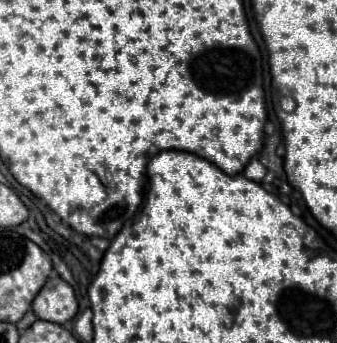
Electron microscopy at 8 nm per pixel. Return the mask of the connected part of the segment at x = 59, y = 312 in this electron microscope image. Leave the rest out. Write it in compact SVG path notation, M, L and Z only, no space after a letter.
M51 277L33 301L33 313L37 319L51 323L67 323L77 313L77 299L73 287L61 277Z

